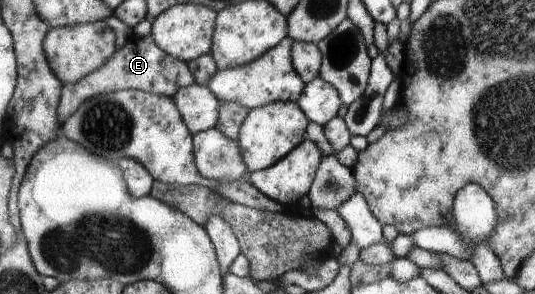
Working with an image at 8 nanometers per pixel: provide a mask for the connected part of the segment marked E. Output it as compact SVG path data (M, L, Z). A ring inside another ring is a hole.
M152 34L146 35L146 37L132 37L126 42L126 45L119 47L118 51L115 51L114 55L104 65L100 65L98 69L85 75L76 83L62 85L60 103L58 103L58 121L60 121L60 125L64 125L64 121L72 113L76 113L76 109L86 99L96 97L101 93L133 89L134 91L142 90L156 95L173 97L180 87L194 83L195 79L190 69L188 69L188 64L181 59L172 57L166 51L162 51L156 45Z

